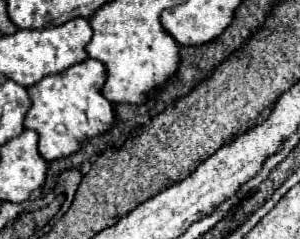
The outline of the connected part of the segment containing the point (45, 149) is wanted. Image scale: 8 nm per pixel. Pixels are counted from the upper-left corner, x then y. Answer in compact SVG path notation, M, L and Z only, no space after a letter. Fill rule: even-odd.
M87 59L61 73L47 75L27 89L33 105L25 117L25 127L39 133L39 153L45 161L55 161L77 153L85 145L85 139L93 139L113 129L117 121L113 113L113 103L107 101L101 93L105 81L105 65L97 59Z

